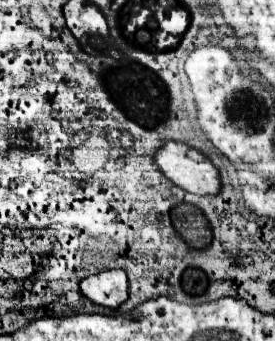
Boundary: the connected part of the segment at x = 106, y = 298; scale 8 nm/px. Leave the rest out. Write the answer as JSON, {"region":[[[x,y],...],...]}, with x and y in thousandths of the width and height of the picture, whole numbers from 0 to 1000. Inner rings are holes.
{"region":[[[393,789],[313,812],[291,830],[298,859],[349,894],[422,906],[465,877],[465,818],[444,789]]]}

